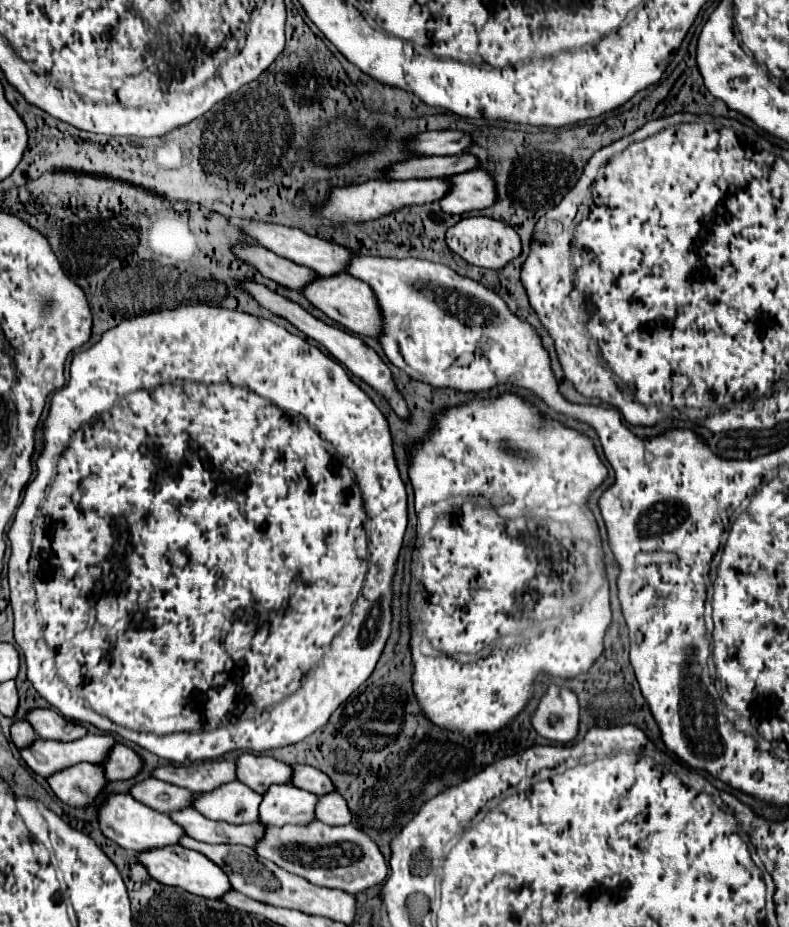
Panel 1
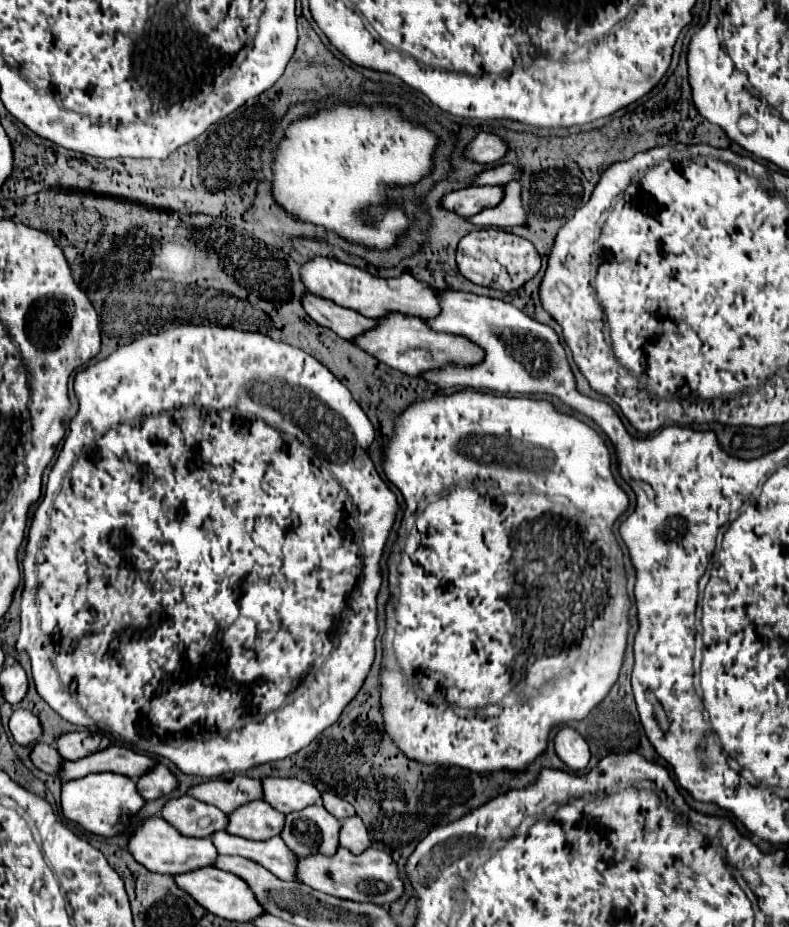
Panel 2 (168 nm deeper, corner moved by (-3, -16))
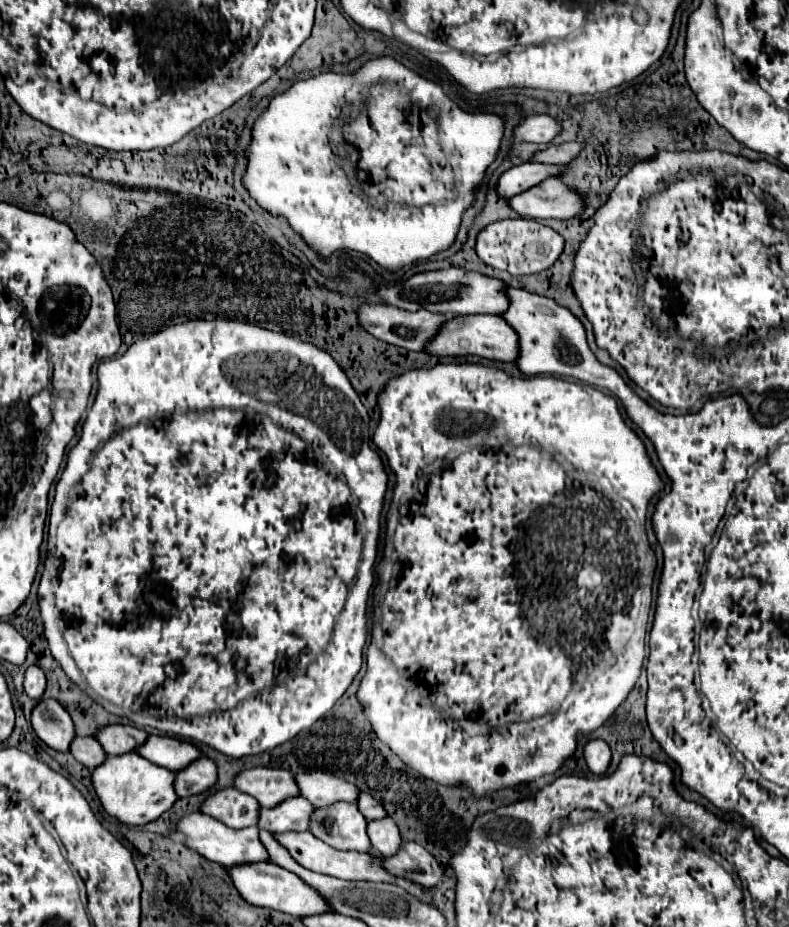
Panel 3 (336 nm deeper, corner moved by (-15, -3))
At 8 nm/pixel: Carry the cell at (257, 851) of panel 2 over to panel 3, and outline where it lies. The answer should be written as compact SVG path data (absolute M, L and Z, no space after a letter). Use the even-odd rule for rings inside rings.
M286 831L286 833L274 833L276 841L288 849L288 853L292 855L292 859L296 859L296 863L300 863L302 867L308 867L310 871L316 873L324 873L324 875L332 875L338 879L352 879L352 881L386 881L386 883L396 883L402 885L408 893L416 895L418 899L426 897L428 893L420 887L414 885L406 879L392 879L392 875L388 875L378 863L374 863L366 853L358 853L358 851L338 851L330 845L326 845L324 841L316 839L310 831Z

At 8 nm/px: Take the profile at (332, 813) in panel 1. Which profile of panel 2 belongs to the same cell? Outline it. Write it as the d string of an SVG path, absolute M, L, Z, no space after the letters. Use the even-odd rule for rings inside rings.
M352 816L348 820L342 820L340 844L344 848L348 848L352 854L362 854L366 848L370 848L368 830L366 830L364 822L358 816Z

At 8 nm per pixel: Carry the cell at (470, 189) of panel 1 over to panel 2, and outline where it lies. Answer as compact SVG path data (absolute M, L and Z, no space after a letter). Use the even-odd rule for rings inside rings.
M520 182L506 184L504 200L496 208L488 208L476 216L470 218L476 226L496 226L496 228L512 228L522 226L528 220L528 214L522 206L522 188Z

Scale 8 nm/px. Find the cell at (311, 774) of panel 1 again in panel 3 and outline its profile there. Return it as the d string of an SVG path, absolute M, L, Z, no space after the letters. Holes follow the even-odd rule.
M362 793L360 795L360 799L356 801L356 807L358 807L358 811L370 821L370 819L382 819L382 817L386 817L386 811L382 809L382 805L376 801L376 799L372 799L370 795L366 795L366 793Z

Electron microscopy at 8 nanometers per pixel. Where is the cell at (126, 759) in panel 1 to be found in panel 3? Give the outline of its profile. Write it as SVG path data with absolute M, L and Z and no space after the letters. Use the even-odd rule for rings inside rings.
M194 759L188 767L176 771L176 795L190 797L206 791L216 781L216 765L210 759Z

